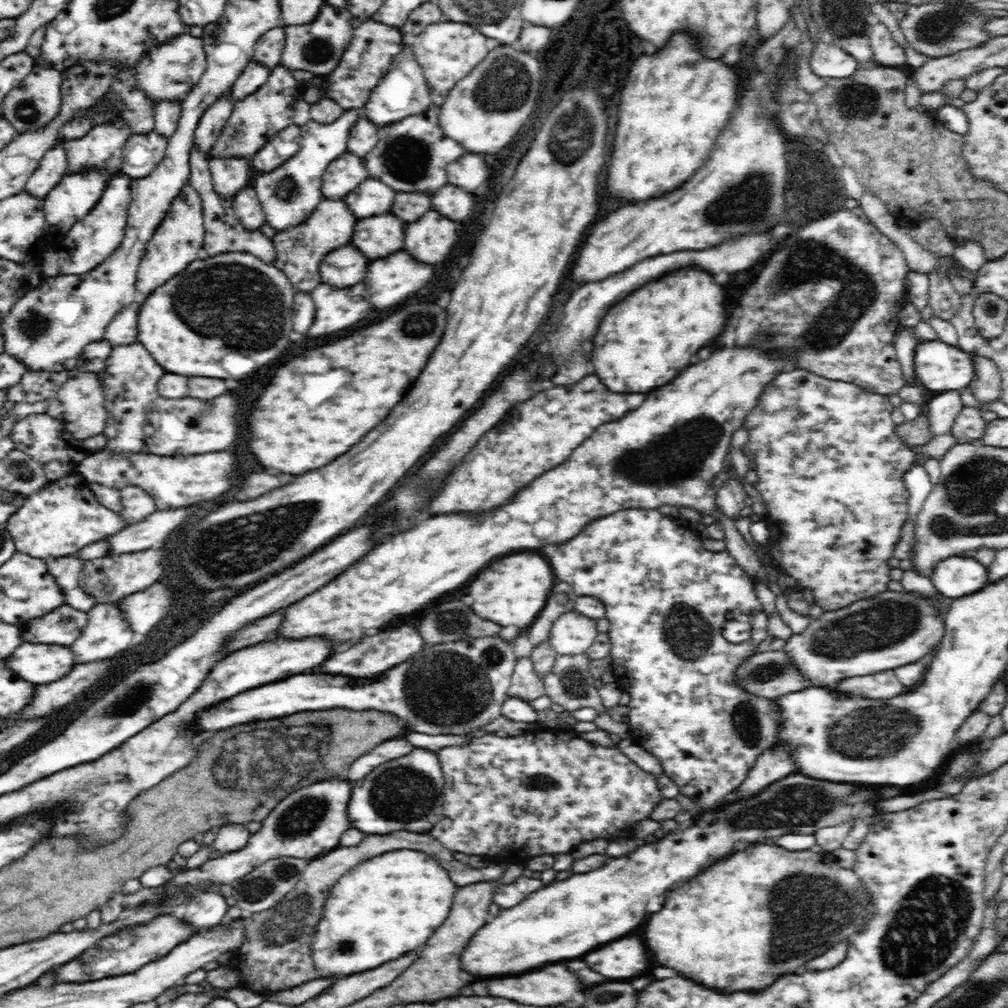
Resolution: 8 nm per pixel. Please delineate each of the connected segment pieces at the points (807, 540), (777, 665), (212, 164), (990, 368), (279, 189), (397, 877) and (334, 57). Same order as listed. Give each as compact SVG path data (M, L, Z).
M784 370L774 378L774 388L770 388L770 392L766 392L762 400L758 400L756 408L753 408L742 422L742 428L748 434L748 440L744 443L744 452L752 458L751 467L758 476L755 488L763 496L767 508L764 519L771 532L769 542L766 544L770 560L779 571L796 579L800 590L810 589L814 593L815 603L826 612L840 610L854 602L884 594L894 586L891 581L892 568L888 560L894 557L894 548L900 541L902 527L908 519L909 490L904 485L903 474L910 470L916 458L914 451L900 441L901 438L895 431L890 418L893 410L894 407L888 395L872 393L850 382L830 380L808 370Z
M767 650L763 653L758 653L752 658L746 658L734 672L736 682L744 691L758 695L759 697L776 698L782 695L790 694L790 692L800 692L806 688L810 688L810 680L800 675L798 668L794 667L792 661L786 651Z
M212 157L209 160L209 171L215 192L232 200L238 191L247 188L252 176L248 158L242 157Z
M974 352L970 353L972 356L975 376L973 380L970 380L970 390L972 394L980 402L992 402L992 400L998 400L1001 392L1001 375L998 371L998 367L987 356L976 355Z
M356 109L345 110L336 121L330 124L318 124L317 122L309 121L307 124L302 125L301 130L301 144L300 151L292 156L286 163L278 166L270 172L262 173L255 180L254 189L256 191L258 200L260 201L262 210L265 214L265 223L275 229L277 232L280 230L288 230L292 227L299 226L312 214L312 210L316 208L316 204L322 200L322 186L323 176L325 175L326 168L338 159L342 154L347 152L347 142L349 141L349 132L354 128L355 123L359 120L359 114L363 111Z
M398 850L358 864L332 890L310 942L317 978L368 971L426 944L448 918L456 884L424 852Z
M324 1L321 12L309 24L285 24L284 50L281 54L281 64L292 70L302 69L315 76L327 78L338 66L346 46L352 38L354 27L352 15L346 7L334 7Z

